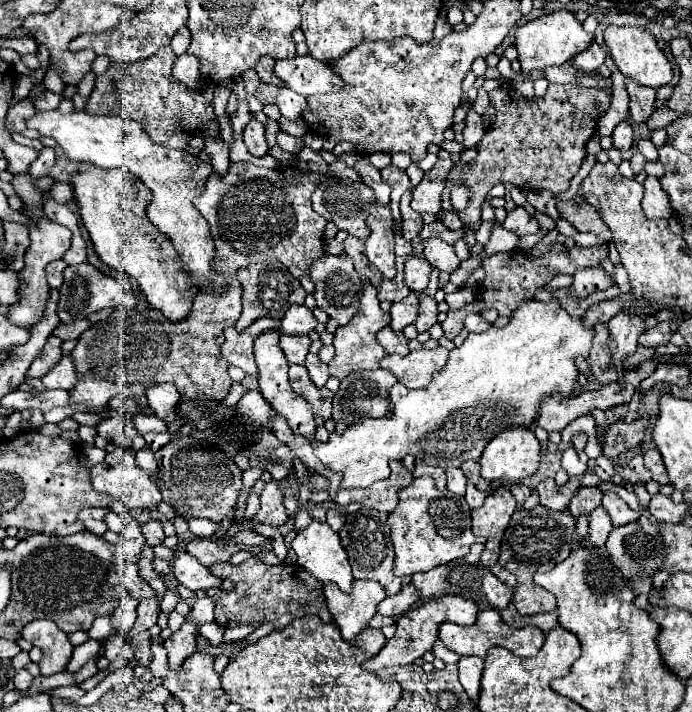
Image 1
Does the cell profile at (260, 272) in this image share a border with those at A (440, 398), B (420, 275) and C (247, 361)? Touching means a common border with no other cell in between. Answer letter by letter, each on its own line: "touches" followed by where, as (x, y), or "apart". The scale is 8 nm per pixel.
A: apart
B: apart
C: touches (254, 321)

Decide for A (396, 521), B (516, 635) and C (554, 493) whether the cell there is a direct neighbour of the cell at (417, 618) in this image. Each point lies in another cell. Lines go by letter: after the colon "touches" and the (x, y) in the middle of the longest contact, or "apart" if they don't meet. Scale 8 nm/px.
A: apart
B: touches (456, 623)
C: apart

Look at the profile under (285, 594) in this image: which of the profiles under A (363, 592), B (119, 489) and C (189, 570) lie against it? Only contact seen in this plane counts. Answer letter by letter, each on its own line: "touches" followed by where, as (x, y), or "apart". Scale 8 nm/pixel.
A: touches (323, 595)
B: apart
C: touches (214, 574)

